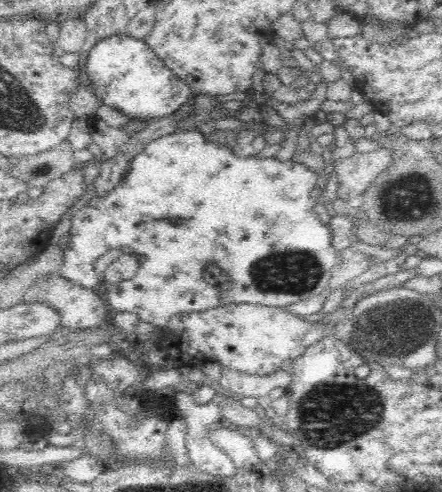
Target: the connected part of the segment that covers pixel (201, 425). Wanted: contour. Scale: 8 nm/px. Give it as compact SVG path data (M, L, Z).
M186 389L173 394L172 402L176 404L175 408L178 408L181 416L183 416L187 422L188 433L186 435L185 446L188 448L190 461L200 472L214 474L214 476L234 476L237 471L235 464L231 458L223 450L220 450L220 448L214 445L209 438L211 432L220 428L221 425L220 399L215 396L210 402L198 405L194 400L184 398L184 396L186 396Z

